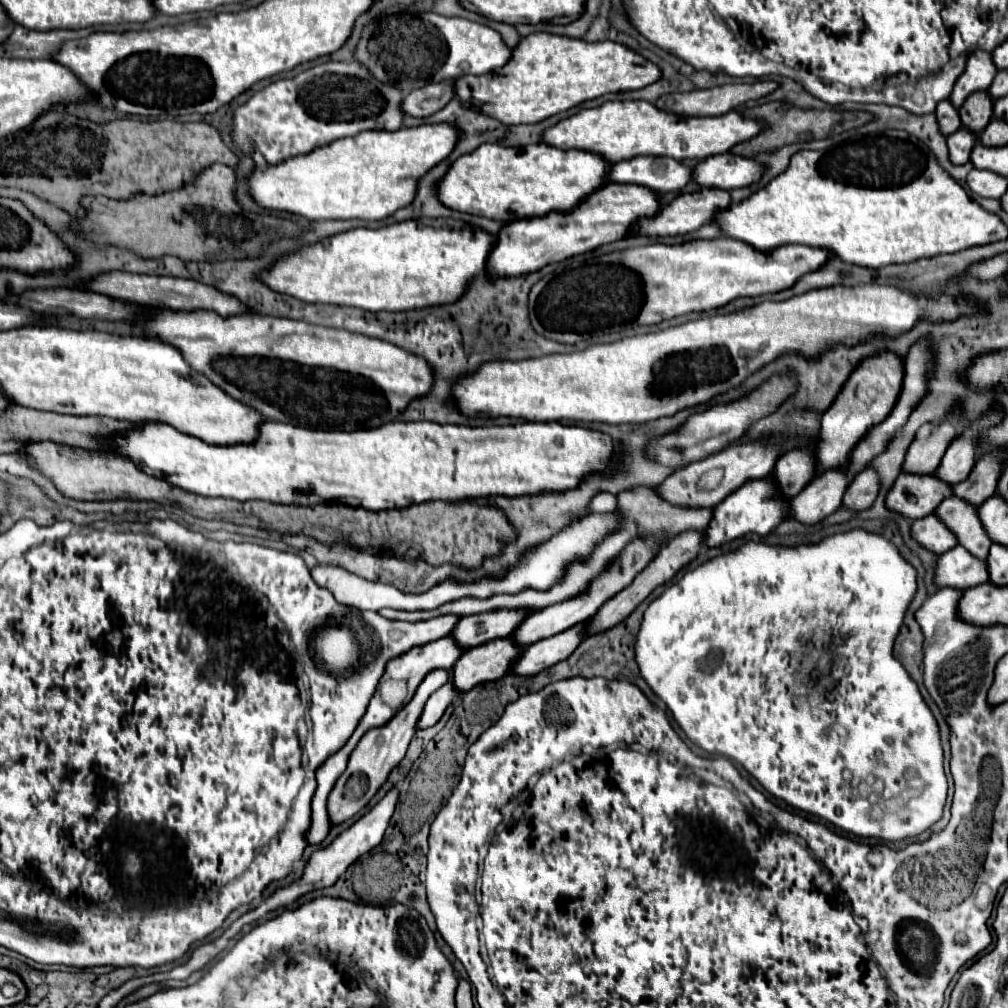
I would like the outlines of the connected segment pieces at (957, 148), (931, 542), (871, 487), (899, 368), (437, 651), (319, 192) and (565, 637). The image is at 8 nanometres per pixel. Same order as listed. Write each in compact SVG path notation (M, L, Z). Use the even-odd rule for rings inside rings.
M960 128L954 136L948 136L948 154L950 154L950 162L952 164L966 164L970 158L970 150L976 142L976 134Z
M928 514L920 520L914 520L912 522L912 536L922 546L926 546L928 550L932 550L936 554L942 554L958 544L958 538L954 536L954 532L950 528L946 528L936 514Z
M866 468L862 474L856 474L852 486L844 494L844 506L852 510L870 508L880 492L880 474L874 468Z
M880 352L864 358L850 374L848 382L822 416L822 428L818 434L818 472L828 468L840 468L846 464L846 454L854 448L854 442L890 414L904 382L904 360L894 352Z
M440 638L434 642L428 642L424 646L414 646L406 654L390 660L384 668L384 674L380 678L380 684L386 680L404 680L408 684L408 694L404 704L414 696L414 690L424 680L424 676L432 670L452 670L456 660L462 656L464 648L452 638Z
M426 124L418 128L402 128L396 132L360 132L358 136L334 140L332 144L320 146L304 156L288 158L274 166L270 166L262 154L256 151L252 158L254 170L248 180L248 192L260 208L290 212L308 220L384 220L398 208L404 208L412 202L416 180L454 150L456 138L458 130L444 124Z
M578 622L570 630L534 642L526 646L526 654L516 662L516 666L512 666L512 672L522 676L534 676L544 668L566 660L586 636L588 636L588 624Z

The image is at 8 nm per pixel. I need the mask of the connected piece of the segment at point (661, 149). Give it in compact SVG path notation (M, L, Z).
M616 100L598 108L582 110L570 118L564 118L542 134L542 142L560 150L584 150L604 158L610 164L630 160L636 156L668 156L674 160L726 154L732 146L754 138L760 132L760 124L744 118L736 110L716 118L680 118L658 110L644 100Z

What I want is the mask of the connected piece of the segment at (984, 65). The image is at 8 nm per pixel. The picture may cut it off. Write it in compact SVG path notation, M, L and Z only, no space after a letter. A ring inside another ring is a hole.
M974 52L974 54L970 54L968 64L966 64L966 70L956 80L954 90L950 94L952 106L954 108L960 108L970 94L988 90L996 72L998 70L996 70L996 66L992 62L992 56L988 52Z

